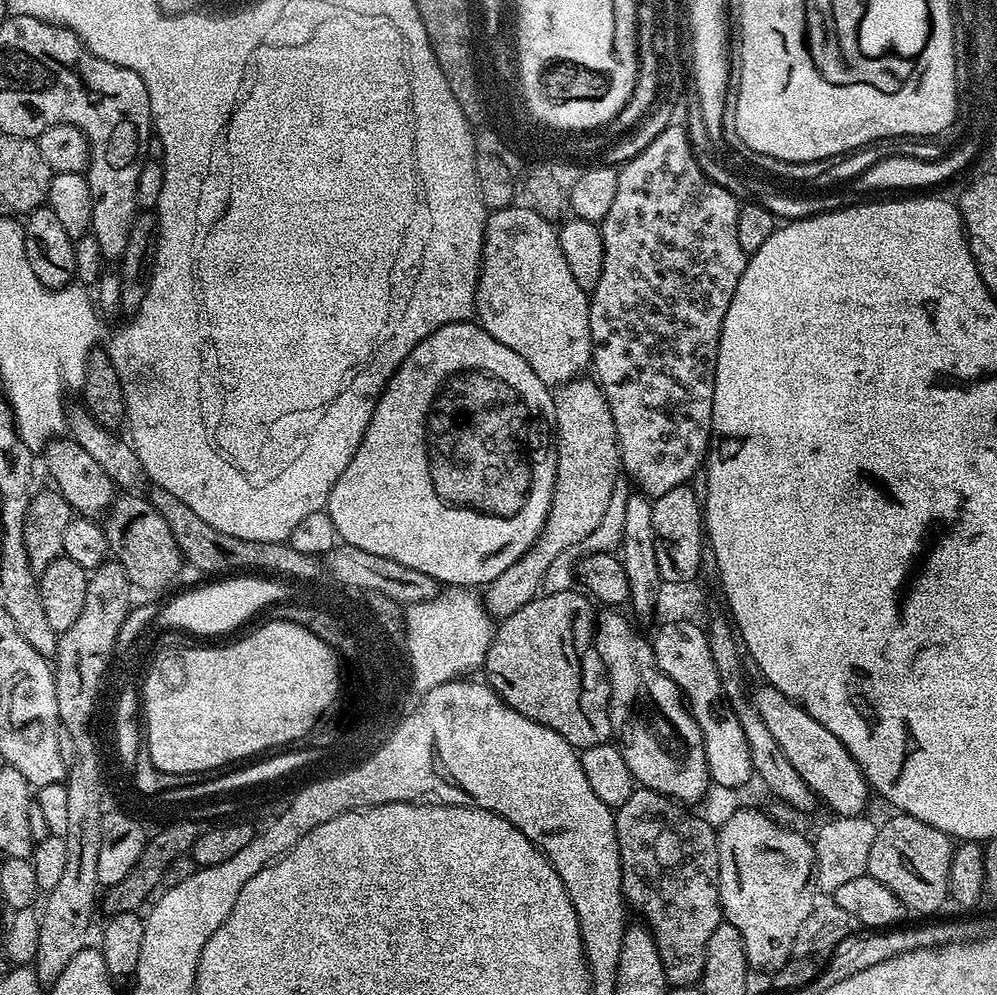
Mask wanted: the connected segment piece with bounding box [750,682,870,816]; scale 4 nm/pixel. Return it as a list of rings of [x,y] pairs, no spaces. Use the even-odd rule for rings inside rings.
[[[764,682],[761,688],[751,693],[750,699],[753,706],[762,716],[762,722],[766,722],[766,730],[770,730],[770,735],[774,737],[774,742],[782,746],[786,758],[802,774],[802,778],[808,783],[808,789],[813,796],[824,800],[833,808],[836,816],[858,816],[865,811],[864,807],[868,804],[870,789],[868,779],[862,774],[858,762],[846,750],[822,722],[810,718],[802,706],[798,706],[782,690],[778,690],[774,685]]]

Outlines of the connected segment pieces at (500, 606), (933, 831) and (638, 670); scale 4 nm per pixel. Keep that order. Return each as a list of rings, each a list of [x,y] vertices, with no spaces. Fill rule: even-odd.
[[[584,379],[569,380],[559,385],[555,393],[556,477],[550,510],[534,546],[483,589],[484,608],[493,621],[505,620],[514,614],[514,610],[522,610],[526,602],[536,599],[550,562],[562,550],[577,545],[597,529],[605,517],[615,482],[621,475],[620,448],[616,445],[614,418],[610,414],[608,399],[595,379]]]
[[[892,814],[885,824],[881,823],[876,830],[874,846],[870,846],[867,875],[874,877],[886,890],[890,890],[904,903],[909,913],[917,912],[920,918],[928,918],[931,912],[936,912],[945,903],[949,903],[948,883],[950,882],[950,862],[952,861],[953,837],[942,830],[930,826],[913,816]]]
[[[604,610],[596,618],[596,653],[608,677],[608,713],[612,723],[611,739],[620,749],[633,781],[692,806],[710,789],[706,750],[702,730],[689,712],[676,683],[656,665],[652,641],[643,636],[620,610]]]

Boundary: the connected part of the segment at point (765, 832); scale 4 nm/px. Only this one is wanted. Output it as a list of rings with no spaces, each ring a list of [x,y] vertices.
[[[740,808],[737,812],[730,813],[725,818],[724,825],[719,825],[716,841],[718,842],[718,866],[720,867],[720,911],[723,919],[732,924],[734,930],[738,930],[738,934],[742,934],[749,969],[756,971],[757,968],[760,972],[772,974],[783,967],[792,956],[792,943],[798,934],[798,926],[802,926],[802,922],[806,922],[806,918],[814,907],[812,892],[814,893],[814,877],[816,875],[816,849],[813,841],[809,837],[807,840],[800,832],[791,832],[790,829],[783,828],[780,824],[775,824],[766,813],[759,812],[756,808]]]

